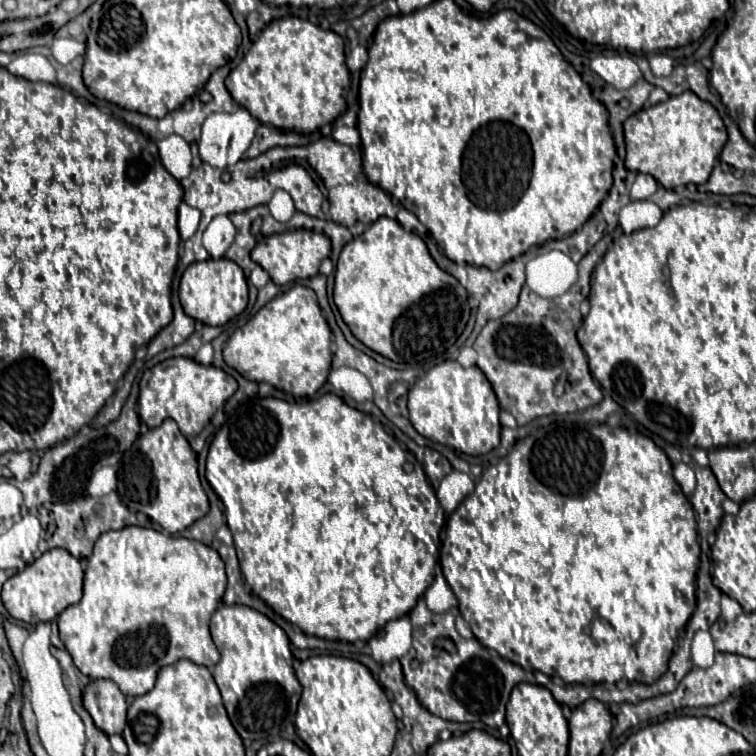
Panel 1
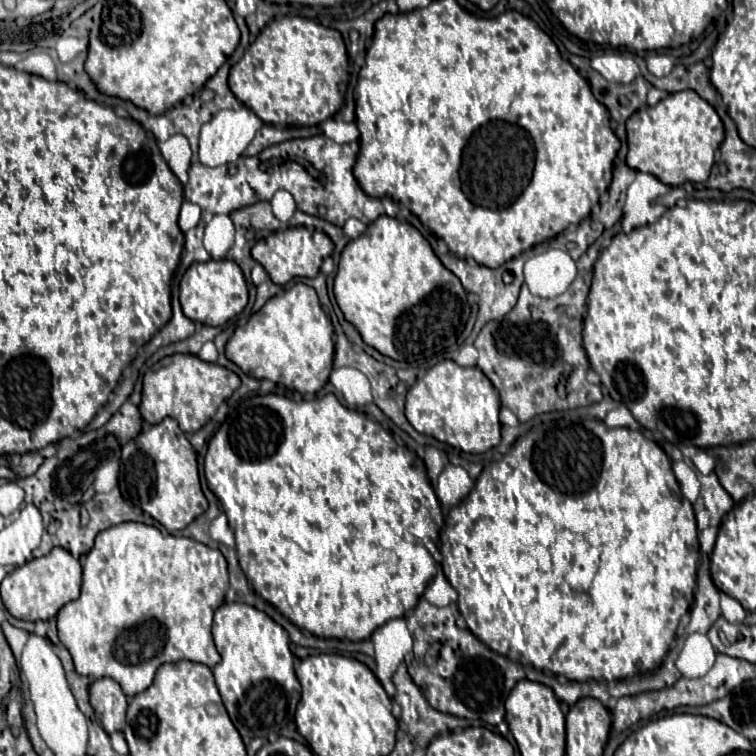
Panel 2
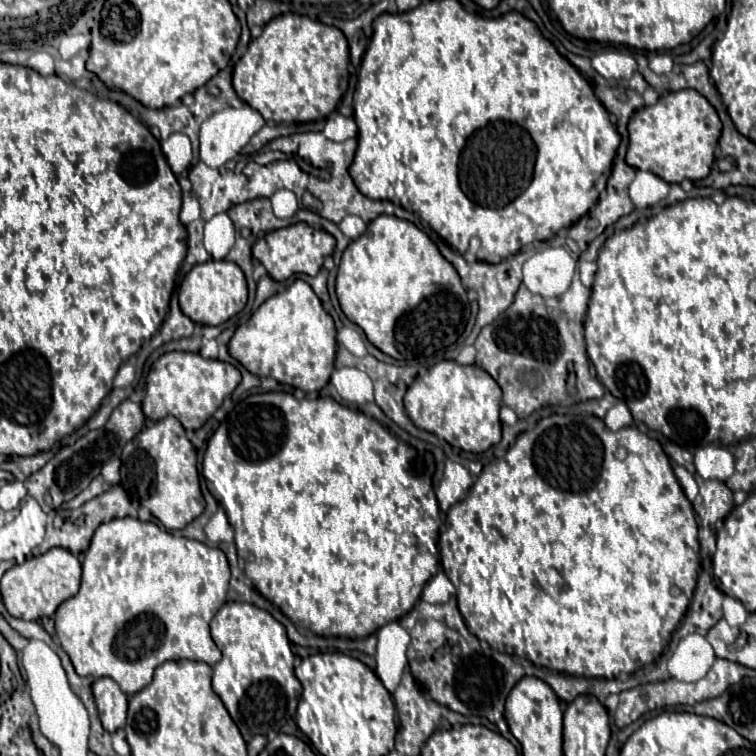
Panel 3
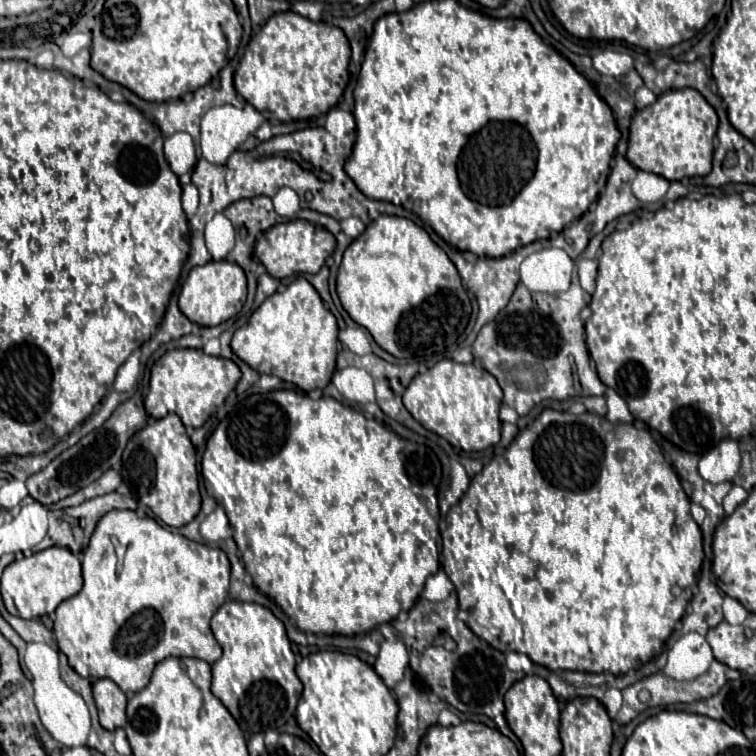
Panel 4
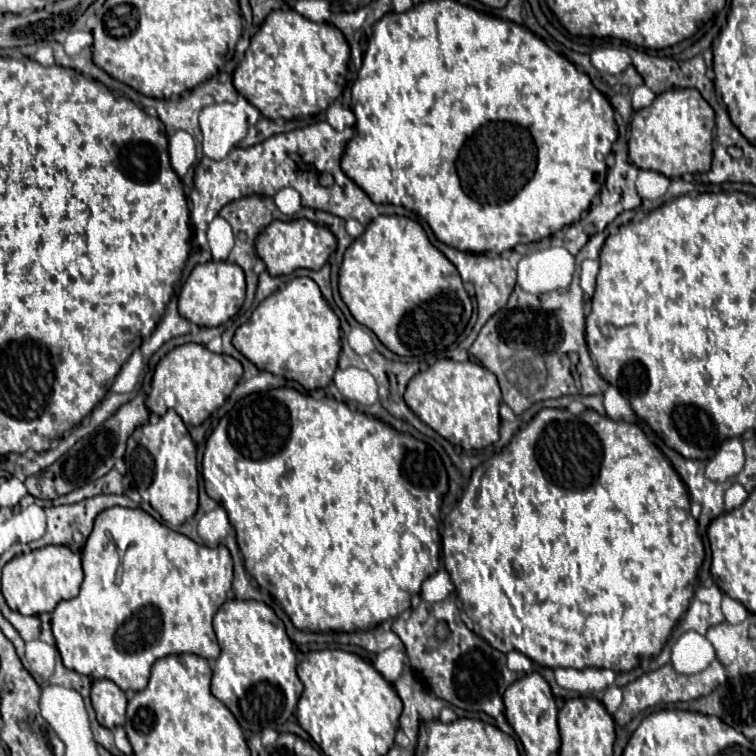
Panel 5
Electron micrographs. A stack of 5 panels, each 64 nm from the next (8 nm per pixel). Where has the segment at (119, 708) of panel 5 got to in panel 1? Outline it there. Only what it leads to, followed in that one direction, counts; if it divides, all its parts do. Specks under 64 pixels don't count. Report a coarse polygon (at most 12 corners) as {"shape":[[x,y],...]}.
{"shape":[[92,680],[84,706],[102,732],[122,734],[128,702],[112,680]]}

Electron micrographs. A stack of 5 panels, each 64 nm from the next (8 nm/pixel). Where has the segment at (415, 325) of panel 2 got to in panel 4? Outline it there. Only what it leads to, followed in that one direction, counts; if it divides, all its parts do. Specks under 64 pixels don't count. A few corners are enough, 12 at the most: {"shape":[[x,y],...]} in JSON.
{"shape":[[382,214],[338,298],[396,358],[434,366],[470,318],[428,232]]}

